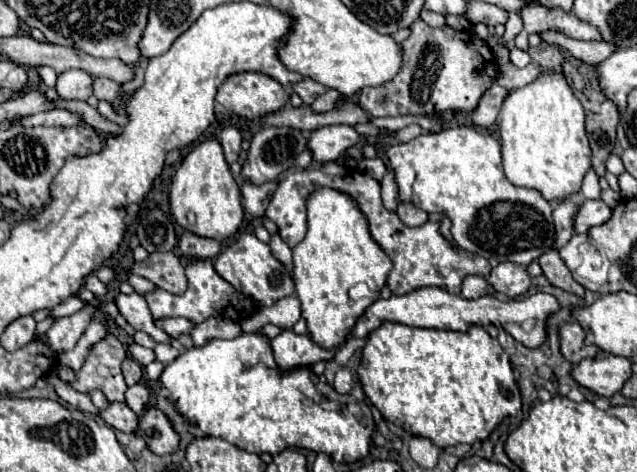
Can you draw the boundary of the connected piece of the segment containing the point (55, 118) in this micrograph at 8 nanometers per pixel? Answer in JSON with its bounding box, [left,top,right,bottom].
[19,108,81,126]

